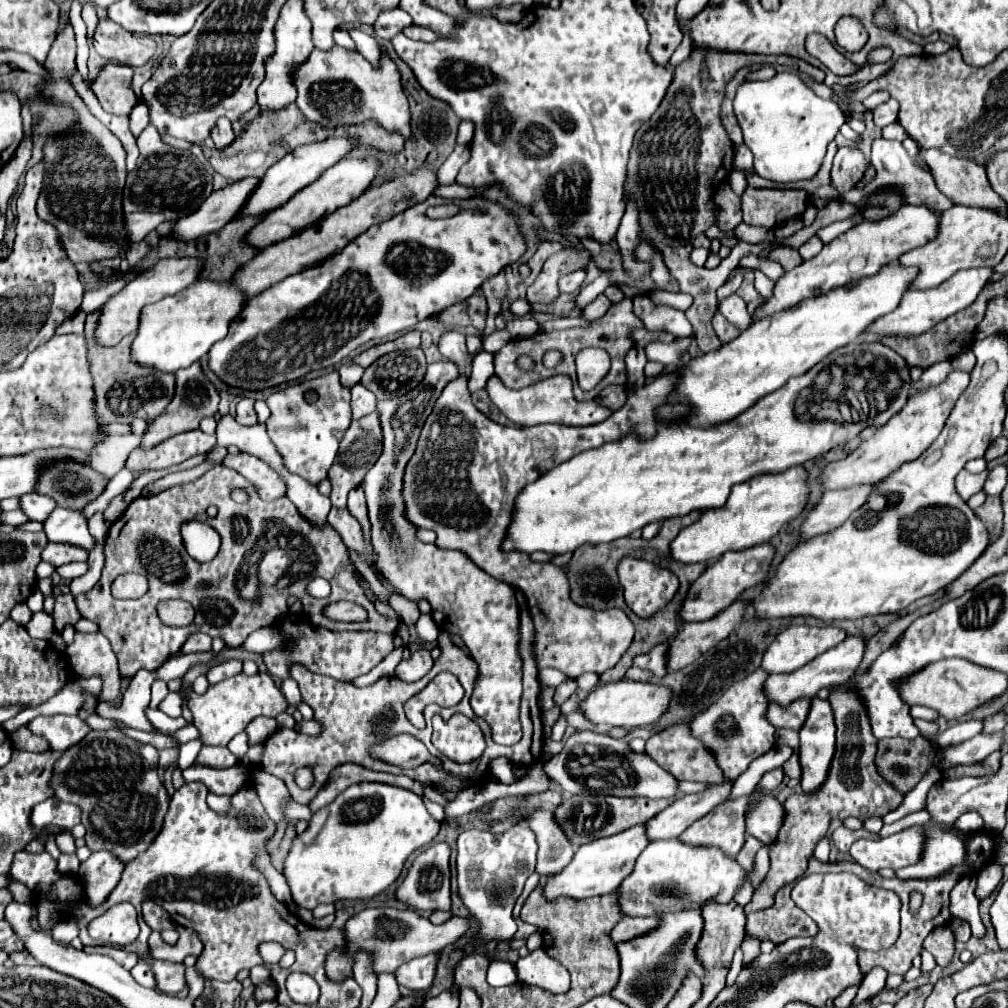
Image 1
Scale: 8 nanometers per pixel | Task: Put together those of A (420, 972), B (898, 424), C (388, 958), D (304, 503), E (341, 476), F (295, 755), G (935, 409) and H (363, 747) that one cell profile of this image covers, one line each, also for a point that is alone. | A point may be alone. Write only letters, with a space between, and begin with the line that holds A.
A
B G
C
D
E
F H

